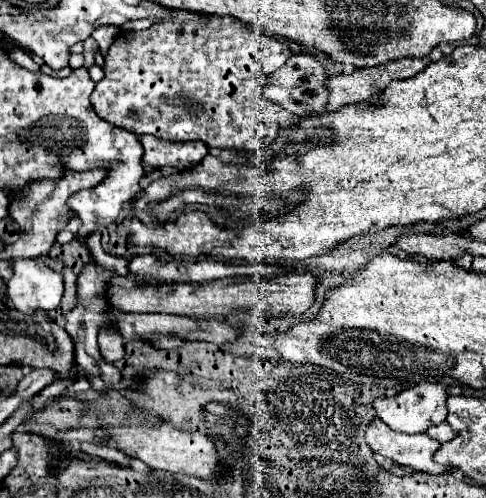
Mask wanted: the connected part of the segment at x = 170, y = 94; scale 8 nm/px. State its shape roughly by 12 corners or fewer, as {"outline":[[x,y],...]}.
{"outline":[[233,16],[121,32],[95,112],[263,150],[289,44]]}

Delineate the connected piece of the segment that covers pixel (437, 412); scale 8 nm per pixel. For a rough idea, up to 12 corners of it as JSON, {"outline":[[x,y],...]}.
{"outline":[[425,382],[373,402],[395,432],[447,418],[447,386]]}

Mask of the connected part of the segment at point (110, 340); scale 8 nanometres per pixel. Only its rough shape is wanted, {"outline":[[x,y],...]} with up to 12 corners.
{"outline":[[99,332],[101,358],[123,358],[123,340],[115,332]]}

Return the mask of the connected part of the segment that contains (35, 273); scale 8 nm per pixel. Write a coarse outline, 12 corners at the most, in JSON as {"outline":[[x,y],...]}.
{"outline":[[19,260],[5,302],[23,314],[59,306],[63,278],[35,260]]}

